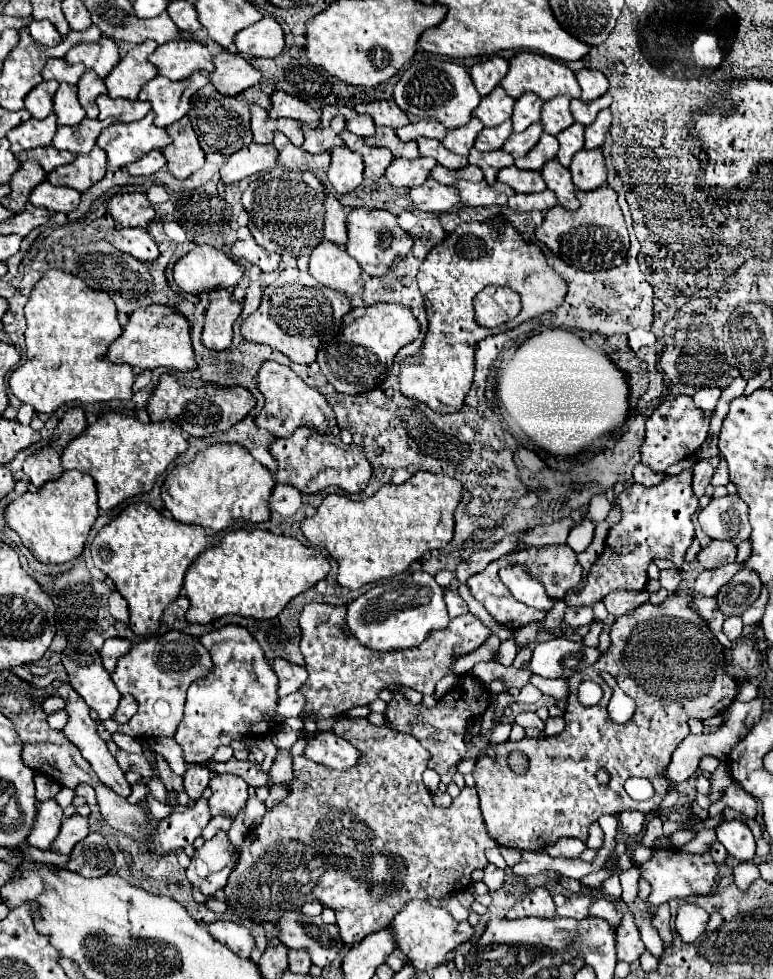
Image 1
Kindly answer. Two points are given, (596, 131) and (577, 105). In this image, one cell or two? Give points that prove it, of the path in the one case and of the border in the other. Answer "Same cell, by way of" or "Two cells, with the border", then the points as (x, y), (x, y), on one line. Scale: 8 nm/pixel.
Two cells, with the border (585, 127), (594, 123), (594, 120), (596, 120), (597, 118), (598, 112), (604, 111), (606, 108), (609, 108)

